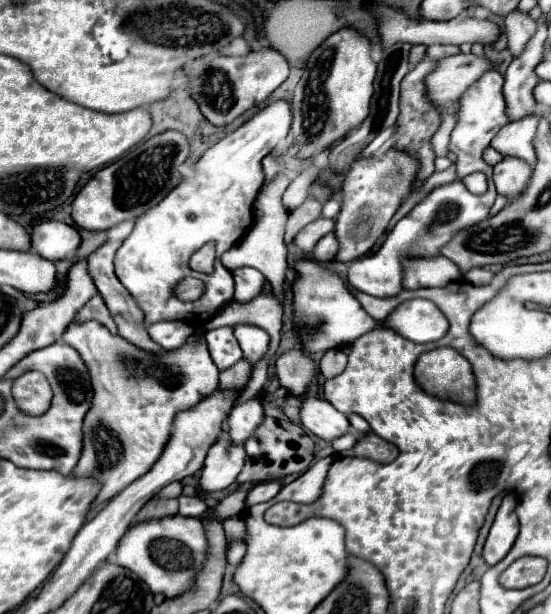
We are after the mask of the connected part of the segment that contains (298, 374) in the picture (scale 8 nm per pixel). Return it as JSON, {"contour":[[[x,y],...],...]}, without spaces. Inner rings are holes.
{"contour":[[[287,349],[275,359],[275,371],[279,385],[287,389],[289,395],[303,397],[313,383],[317,367],[315,361],[301,349]]]}

